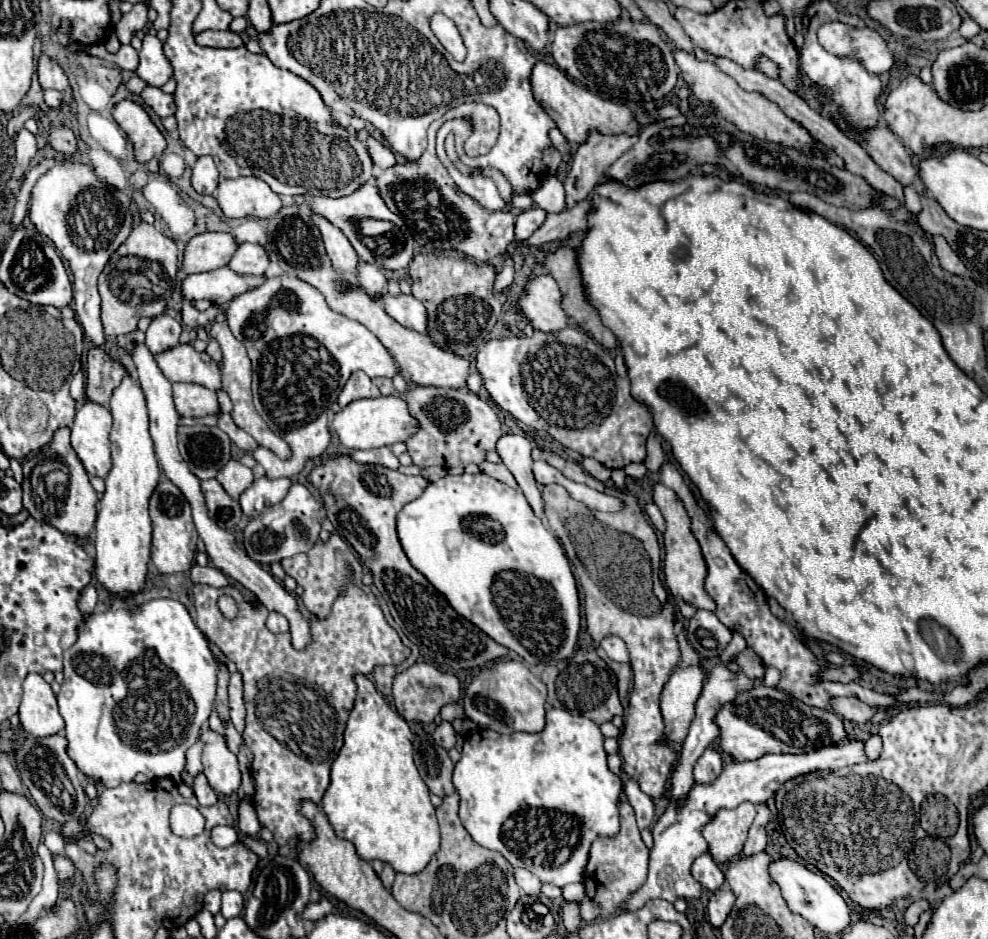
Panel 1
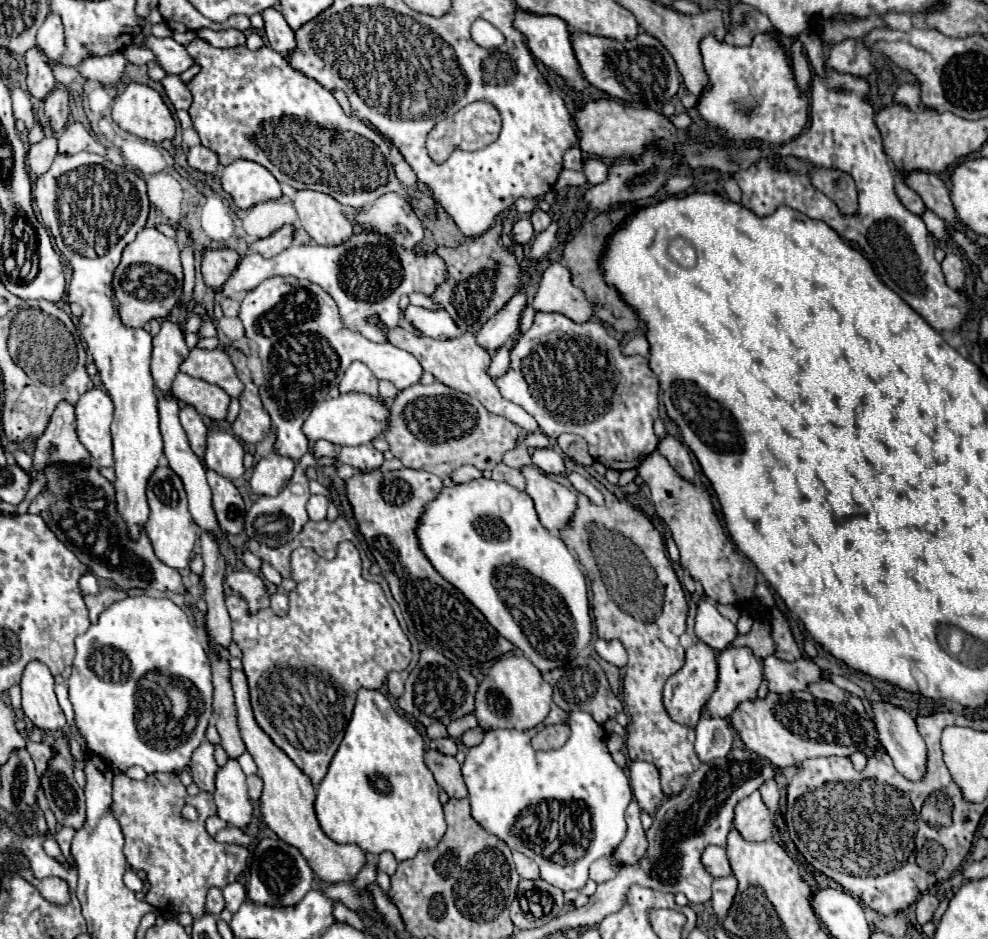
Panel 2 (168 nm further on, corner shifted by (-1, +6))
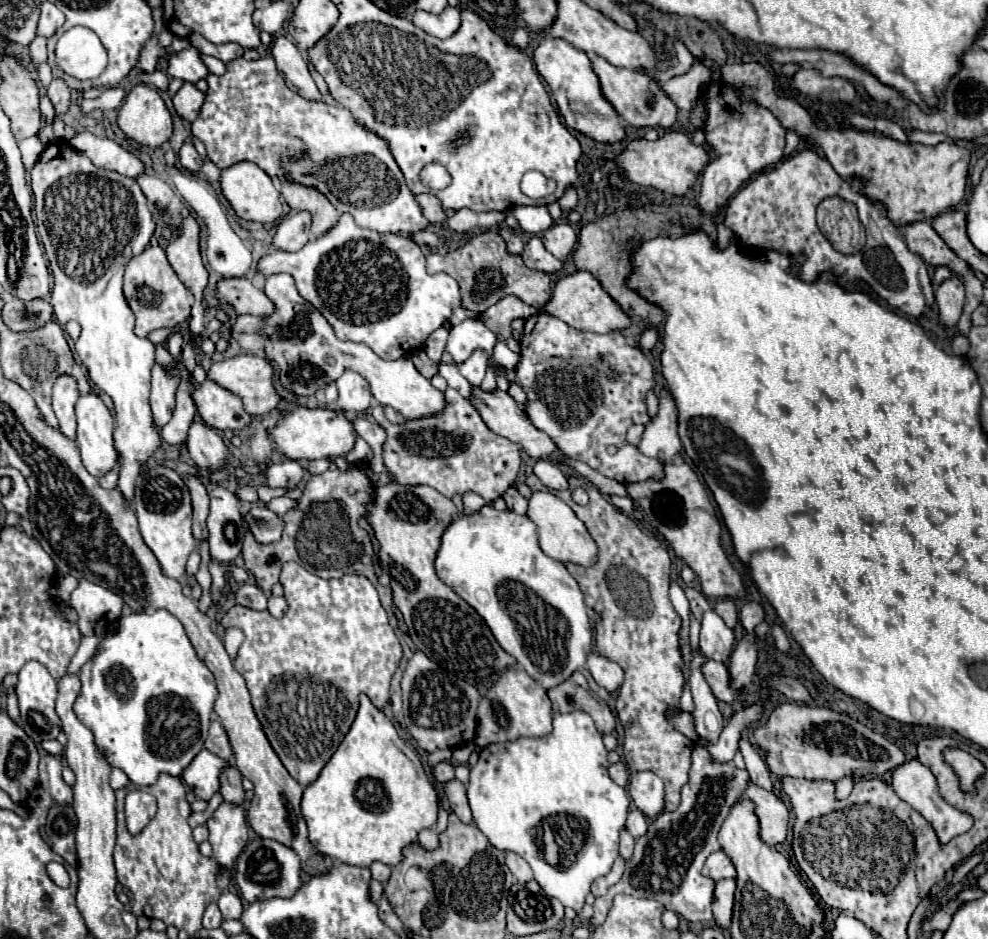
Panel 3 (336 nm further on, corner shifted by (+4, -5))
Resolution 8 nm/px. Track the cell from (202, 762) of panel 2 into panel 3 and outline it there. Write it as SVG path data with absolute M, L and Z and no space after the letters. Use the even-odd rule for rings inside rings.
M203 749L191 761L191 765L183 771L181 779L193 789L197 799L209 801L213 797L213 793L219 791L219 775L225 765L227 765L225 759L219 759L211 751Z

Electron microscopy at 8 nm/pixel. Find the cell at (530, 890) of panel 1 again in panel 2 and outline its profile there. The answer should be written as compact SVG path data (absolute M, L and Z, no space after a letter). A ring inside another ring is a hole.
M514 852L514 864L516 864L516 870L518 870L518 874L520 874L522 878L530 878L530 880L534 880L534 878L540 876L540 872L538 872L538 864L536 864L532 858L524 856L522 852Z

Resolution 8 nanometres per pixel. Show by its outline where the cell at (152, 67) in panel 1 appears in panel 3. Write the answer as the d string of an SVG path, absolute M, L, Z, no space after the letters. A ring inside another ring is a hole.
M187 47L179 53L171 53L167 59L167 75L169 77L197 83L199 79L205 79L207 73L209 73L209 69L201 61L199 51L195 47Z

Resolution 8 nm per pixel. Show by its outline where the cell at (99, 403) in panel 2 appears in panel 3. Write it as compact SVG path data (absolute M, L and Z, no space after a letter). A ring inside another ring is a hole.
M95 393L79 397L75 413L77 447L83 465L99 479L117 465L117 451L113 447L113 415Z

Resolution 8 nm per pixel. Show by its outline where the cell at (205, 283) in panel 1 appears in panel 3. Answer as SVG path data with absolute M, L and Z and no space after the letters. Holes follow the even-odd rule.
M347 213L339 217L337 225L327 235L309 241L303 249L295 253L273 249L257 263L257 271L263 277L289 273L297 283L299 295L321 311L321 315L333 325L339 339L363 343L371 347L373 353L377 353L381 359L399 359L403 355L411 355L425 343L429 333L439 329L443 321L451 315L451 311L459 307L457 281L447 273L429 275L425 253L413 239L409 239L407 235L391 235L363 229Z

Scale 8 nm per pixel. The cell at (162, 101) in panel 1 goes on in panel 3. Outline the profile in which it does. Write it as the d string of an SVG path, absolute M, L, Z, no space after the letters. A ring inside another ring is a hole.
M183 83L183 87L173 97L173 107L187 123L197 119L199 107L203 105L203 93L195 89L193 83Z

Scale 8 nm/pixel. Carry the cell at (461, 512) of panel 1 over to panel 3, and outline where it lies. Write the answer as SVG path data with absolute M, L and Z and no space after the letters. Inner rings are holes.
M483 505L473 513L459 511L441 535L441 545L435 555L435 571L447 587L485 619L497 643L513 655L541 687L551 689L585 667L587 655L591 653L593 633L583 593L567 567L541 551L537 543L537 527L527 515L497 511L493 505Z

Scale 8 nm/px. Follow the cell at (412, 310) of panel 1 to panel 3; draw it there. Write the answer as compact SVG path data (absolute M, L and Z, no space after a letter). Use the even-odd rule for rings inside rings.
M465 319L459 325L451 327L445 351L453 357L457 365L461 365L475 347L481 347L491 355L495 343L497 337L483 325L481 319Z

